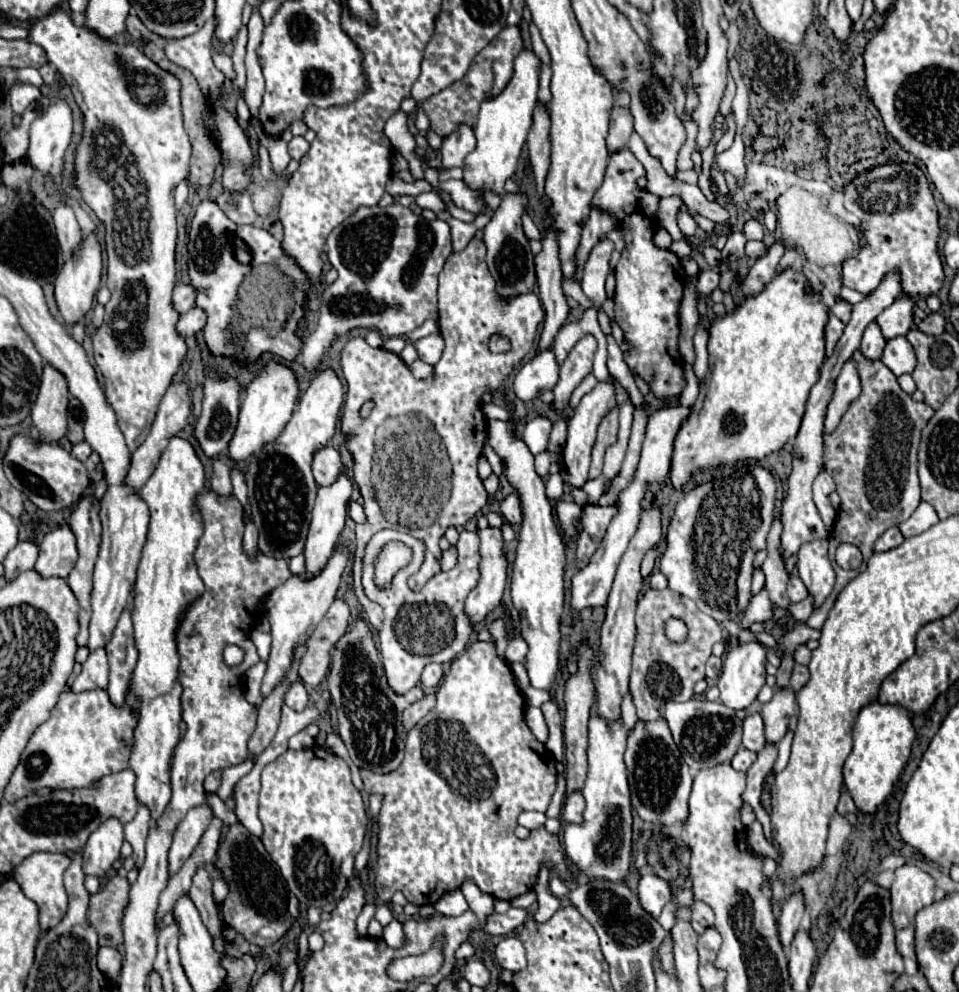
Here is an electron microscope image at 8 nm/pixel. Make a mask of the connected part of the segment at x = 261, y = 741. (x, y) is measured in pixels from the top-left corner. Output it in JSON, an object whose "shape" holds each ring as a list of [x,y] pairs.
{"shape":[[[300,644],[296,646],[296,654],[292,654],[292,666],[288,670],[288,674],[284,676],[284,680],[264,698],[262,706],[258,708],[258,726],[248,742],[248,750],[254,756],[258,756],[274,738],[276,734],[276,728],[278,728],[278,722],[280,722],[280,708],[284,704],[284,694],[288,690],[288,686],[298,680],[298,666],[300,666],[300,660],[306,652],[306,644]]]}

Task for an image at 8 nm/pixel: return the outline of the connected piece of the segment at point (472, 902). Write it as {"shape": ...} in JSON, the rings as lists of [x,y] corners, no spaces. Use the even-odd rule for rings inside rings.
{"shape":[[[466,880],[460,888],[460,892],[464,894],[468,906],[470,906],[470,912],[476,914],[478,922],[484,924],[488,920],[488,916],[494,912],[494,898],[490,894],[484,894],[478,890],[478,886],[470,880]]]}

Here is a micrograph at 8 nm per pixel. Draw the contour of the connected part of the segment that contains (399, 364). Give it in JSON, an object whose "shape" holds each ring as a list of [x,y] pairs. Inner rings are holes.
{"shape":[[[472,238],[468,246],[460,252],[452,252],[448,262],[444,264],[444,270],[440,274],[440,290],[438,290],[438,326],[440,334],[446,342],[444,354],[434,366],[434,374],[426,380],[416,380],[408,366],[394,354],[384,348],[372,348],[362,336],[356,336],[348,340],[348,344],[342,350],[342,370],[344,378],[348,382],[348,394],[344,402],[344,414],[342,414],[342,432],[348,434],[348,450],[354,458],[354,480],[360,488],[360,494],[364,498],[364,510],[366,510],[366,524],[356,524],[356,552],[354,552],[354,590],[358,594],[358,600],[364,606],[364,614],[368,622],[380,630],[382,614],[380,606],[372,602],[362,588],[362,558],[366,544],[370,538],[384,530],[392,528],[394,522],[388,522],[384,514],[380,514],[378,502],[374,502],[376,482],[374,490],[370,484],[370,468],[372,468],[372,454],[374,454],[374,432],[382,422],[388,422],[388,418],[400,418],[400,414],[408,412],[422,412],[432,424],[436,434],[440,436],[440,442],[444,442],[444,454],[448,454],[448,466],[452,466],[452,494],[448,494],[448,502],[444,502],[444,510],[440,510],[440,518],[436,518],[436,510],[416,510],[414,526],[424,526],[424,530],[412,530],[414,538],[420,538],[426,546],[424,562],[420,570],[408,578],[408,584],[412,590],[420,590],[436,572],[440,572],[440,538],[444,532],[454,526],[462,528],[488,500],[488,494],[482,486],[482,480],[478,476],[478,458],[486,444],[486,418],[480,410],[478,398],[484,392],[492,392],[502,386],[504,378],[510,374],[510,370],[532,350],[538,328],[544,320],[544,308],[536,294],[522,294],[516,298],[510,298],[510,302],[502,302],[494,294],[494,278],[488,272],[488,266],[484,262],[486,246],[482,240]],[[500,332],[510,338],[512,350],[504,354],[492,354],[488,350],[488,338],[490,334]],[[372,398],[376,402],[372,414],[362,420],[358,416],[360,404],[364,400]]]}

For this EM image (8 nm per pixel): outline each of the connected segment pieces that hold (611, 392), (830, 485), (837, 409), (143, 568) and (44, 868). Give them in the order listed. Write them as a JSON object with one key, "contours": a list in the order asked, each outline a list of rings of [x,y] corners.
{"contours":[[[[612,378],[612,382],[598,382],[596,388],[580,400],[580,404],[574,410],[574,416],[568,422],[568,438],[566,438],[566,446],[562,450],[562,458],[560,458],[560,464],[562,464],[560,474],[562,474],[564,482],[570,486],[582,488],[584,482],[588,480],[590,450],[596,440],[596,428],[598,428],[600,420],[616,406],[616,384],[618,384],[616,378]]],[[[820,472],[814,480],[812,490],[814,490],[814,504],[820,512],[820,516],[826,518],[826,520],[832,520],[834,518],[834,508],[830,506],[830,500],[828,500],[828,496],[836,490],[836,484],[834,484],[832,476],[826,474],[826,472]]],[[[848,360],[836,378],[836,390],[832,394],[832,402],[828,402],[828,410],[824,416],[824,434],[836,430],[842,414],[858,396],[860,396],[860,380],[856,372],[856,364],[854,360]]],[[[172,436],[150,480],[138,492],[150,508],[150,526],[138,566],[132,610],[138,664],[130,680],[128,706],[140,708],[142,712],[134,734],[130,768],[136,774],[136,798],[140,804],[148,806],[152,814],[152,826],[156,826],[156,820],[162,818],[172,798],[170,764],[174,748],[180,740],[178,726],[182,720],[182,686],[178,682],[178,652],[174,630],[186,606],[204,592],[202,578],[198,576],[196,564],[192,560],[198,538],[202,536],[202,520],[196,514],[194,498],[204,486],[204,466],[194,446],[180,436]]],[[[38,852],[38,854],[32,854],[28,856],[18,868],[12,870],[12,876],[16,878],[16,882],[20,884],[22,892],[34,900],[40,908],[40,926],[42,926],[42,934],[56,926],[62,916],[66,914],[66,906],[68,906],[68,894],[64,890],[64,882],[62,882],[62,876],[64,876],[64,870],[70,866],[70,856],[62,854],[62,852]]]]}

